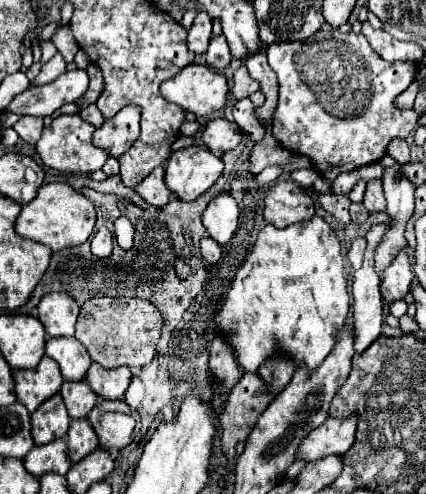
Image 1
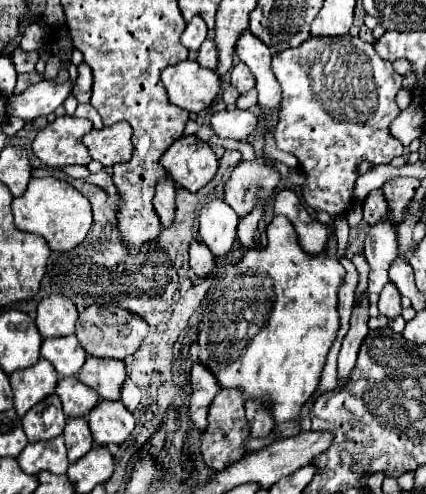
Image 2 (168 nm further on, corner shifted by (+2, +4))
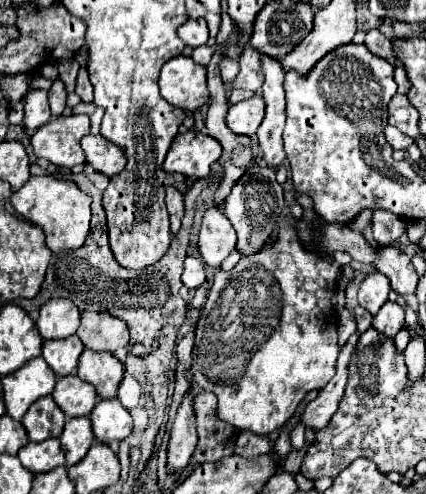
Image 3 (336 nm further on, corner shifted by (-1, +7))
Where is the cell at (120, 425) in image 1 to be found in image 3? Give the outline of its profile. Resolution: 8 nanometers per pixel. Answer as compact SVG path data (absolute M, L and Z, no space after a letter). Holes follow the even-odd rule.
M117 398L99 400L89 418L93 422L95 438L103 444L111 444L113 440L121 442L133 430L133 418Z

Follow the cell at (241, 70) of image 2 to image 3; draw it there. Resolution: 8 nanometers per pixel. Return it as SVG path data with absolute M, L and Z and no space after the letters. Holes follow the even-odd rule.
M245 46L243 54L239 56L239 64L241 64L241 72L233 80L233 88L243 88L243 90L259 92L259 88L263 84L259 52L255 48L251 48L251 46Z

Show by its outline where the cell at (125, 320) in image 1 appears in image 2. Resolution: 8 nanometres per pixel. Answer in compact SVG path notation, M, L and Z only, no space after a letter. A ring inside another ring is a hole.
M90 305L80 311L76 331L78 331L80 345L88 355L124 359L126 355L132 355L136 347L140 347L140 343L148 335L148 325L138 315L132 315L130 311L124 311L120 307Z

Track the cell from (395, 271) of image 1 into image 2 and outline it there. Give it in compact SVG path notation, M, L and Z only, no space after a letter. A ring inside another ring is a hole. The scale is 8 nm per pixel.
M388 283L388 285L382 289L380 301L378 301L378 309L380 309L380 315L384 315L388 321L394 321L394 319L402 313L400 293L396 291L396 287L392 287L392 283Z

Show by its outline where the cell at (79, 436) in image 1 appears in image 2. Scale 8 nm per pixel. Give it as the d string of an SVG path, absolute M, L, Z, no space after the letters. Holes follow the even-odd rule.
M68 419L64 427L64 439L68 447L68 461L74 463L92 449L92 433L86 419Z

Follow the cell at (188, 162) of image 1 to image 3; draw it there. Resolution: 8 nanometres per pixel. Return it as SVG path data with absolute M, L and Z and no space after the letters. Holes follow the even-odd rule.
M187 130L175 136L163 162L163 170L179 172L187 178L207 178L219 156L221 146L217 140L207 134Z

